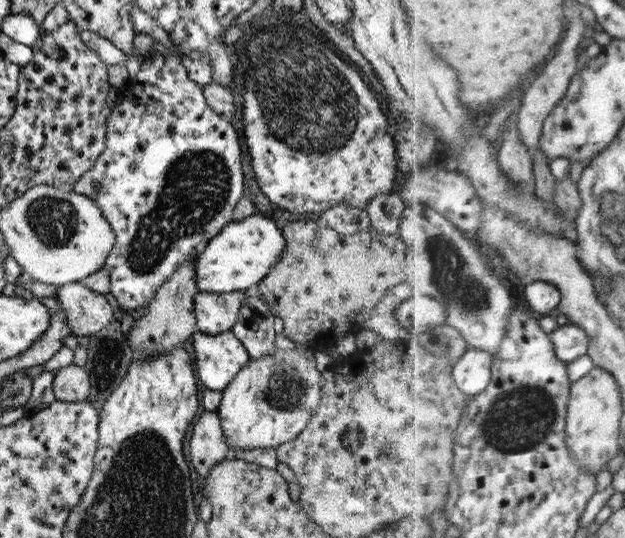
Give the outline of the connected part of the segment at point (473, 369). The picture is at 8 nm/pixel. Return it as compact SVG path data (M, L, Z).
M469 346L453 366L458 388L469 396L484 392L493 378L494 354Z

